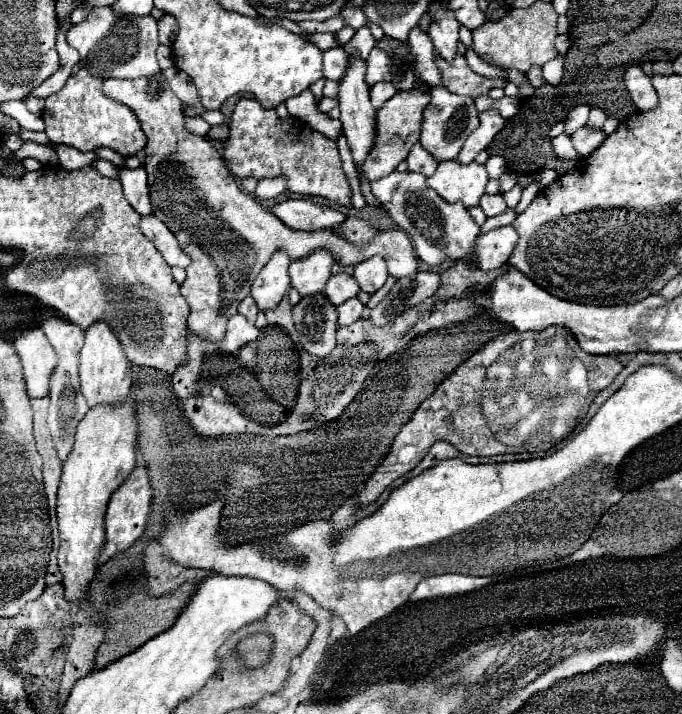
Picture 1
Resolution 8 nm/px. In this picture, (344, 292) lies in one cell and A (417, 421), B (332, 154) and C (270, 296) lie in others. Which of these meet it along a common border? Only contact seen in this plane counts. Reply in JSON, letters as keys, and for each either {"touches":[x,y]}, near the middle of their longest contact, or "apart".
{"A":"apart","B":"apart","C":"apart"}

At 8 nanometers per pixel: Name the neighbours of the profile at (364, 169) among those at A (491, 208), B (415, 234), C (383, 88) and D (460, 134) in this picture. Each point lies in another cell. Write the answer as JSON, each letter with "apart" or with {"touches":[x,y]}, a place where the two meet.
{"A":"apart","B":{"touches":[383,176]},"C":{"touches":[388,99]},"D":{"touches":[423,109]}}

